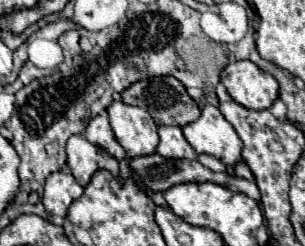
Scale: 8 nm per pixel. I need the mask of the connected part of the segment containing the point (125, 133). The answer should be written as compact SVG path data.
M112 101L106 111L112 131L128 157L144 157L156 151L158 127L146 109L124 101Z

